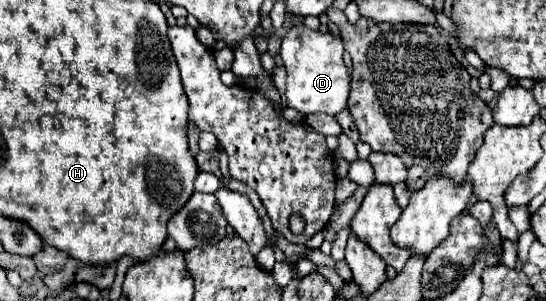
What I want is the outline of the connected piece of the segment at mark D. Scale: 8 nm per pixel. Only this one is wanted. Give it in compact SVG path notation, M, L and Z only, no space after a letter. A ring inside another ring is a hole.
M292 26L282 40L280 56L286 68L286 100L300 114L324 112L336 116L346 108L350 94L350 72L342 60L344 42L332 32L312 32L306 26Z

